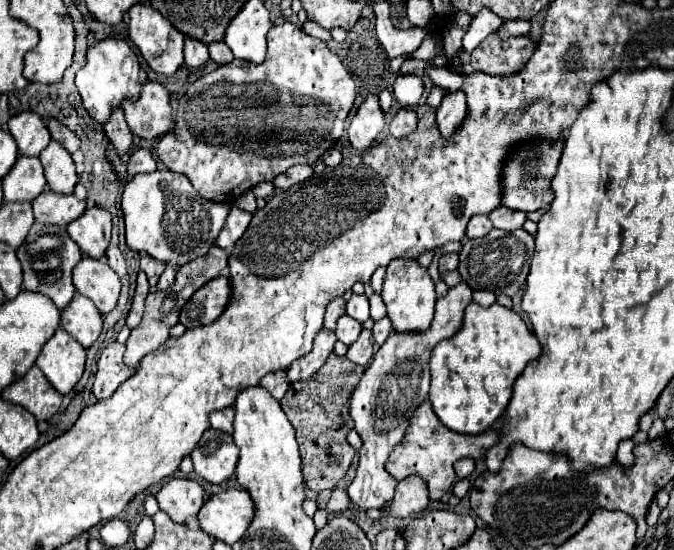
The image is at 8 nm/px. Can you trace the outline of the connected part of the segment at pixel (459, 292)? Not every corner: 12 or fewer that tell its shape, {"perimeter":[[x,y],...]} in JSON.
{"perimeter":[[472,289],[438,299],[428,335],[390,333],[350,395],[364,439],[348,487],[380,509],[384,463],[428,397],[428,357],[460,329]]}

